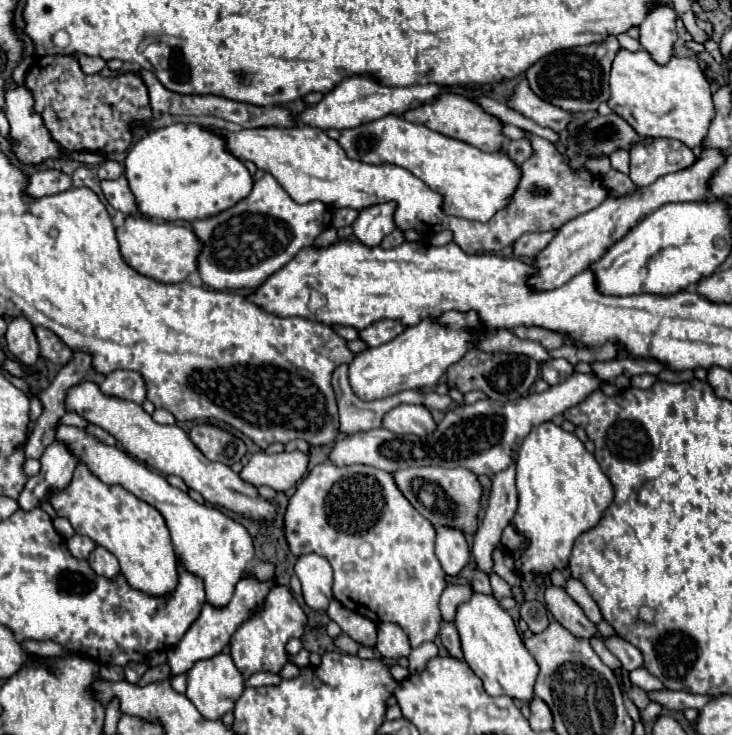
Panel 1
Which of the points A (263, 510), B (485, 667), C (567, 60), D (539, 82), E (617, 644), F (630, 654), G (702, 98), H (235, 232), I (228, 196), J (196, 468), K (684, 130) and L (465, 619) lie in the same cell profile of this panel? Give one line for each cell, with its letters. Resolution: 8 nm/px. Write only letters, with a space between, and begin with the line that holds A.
A J
B L
C D
E F
G K
H
I

